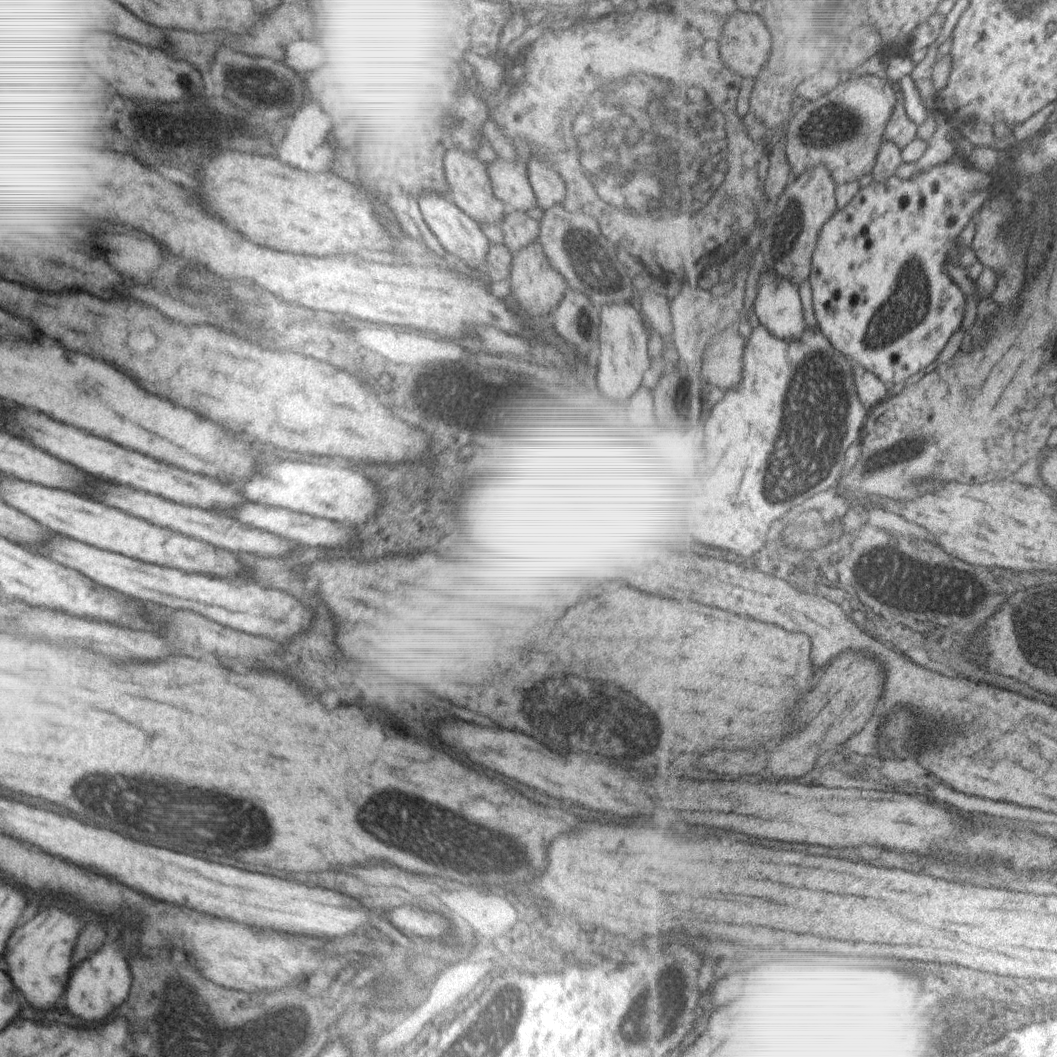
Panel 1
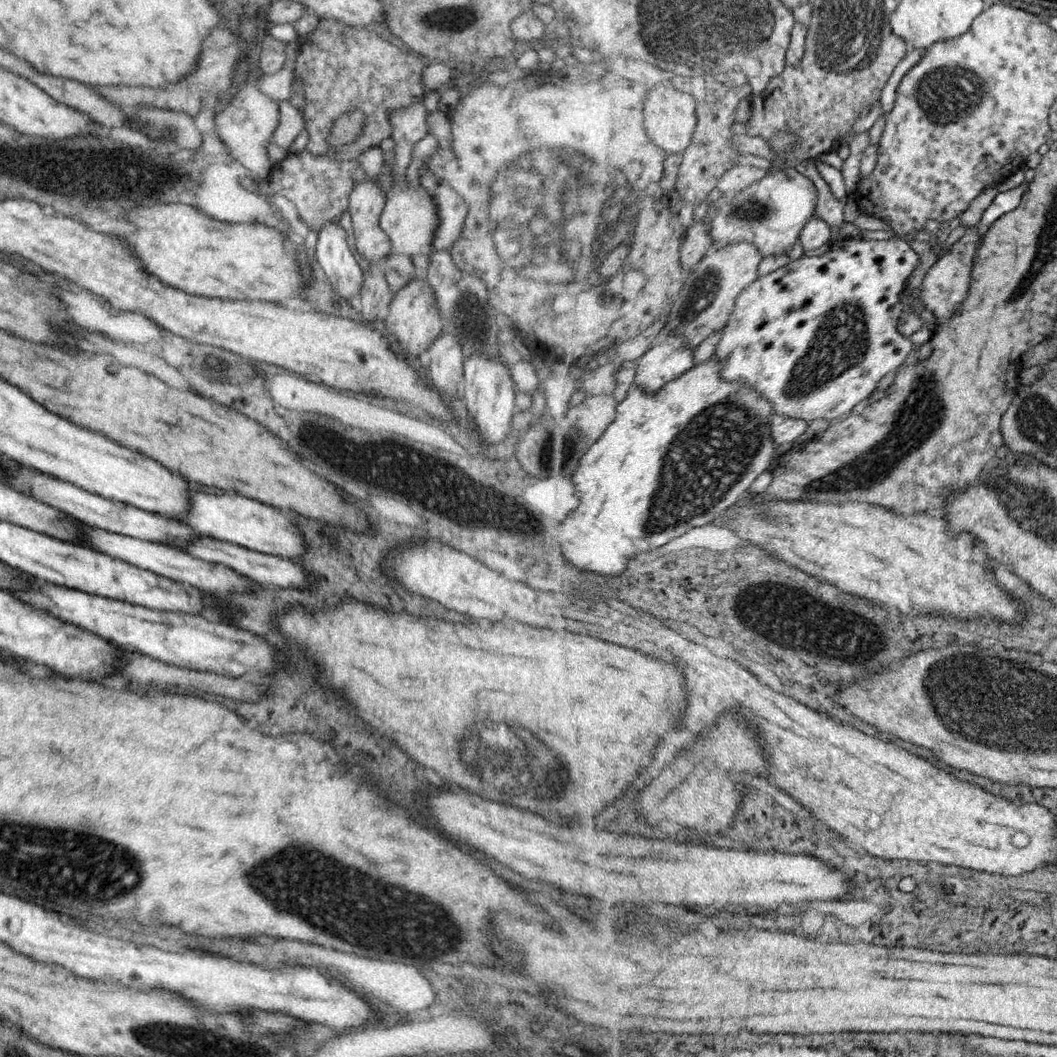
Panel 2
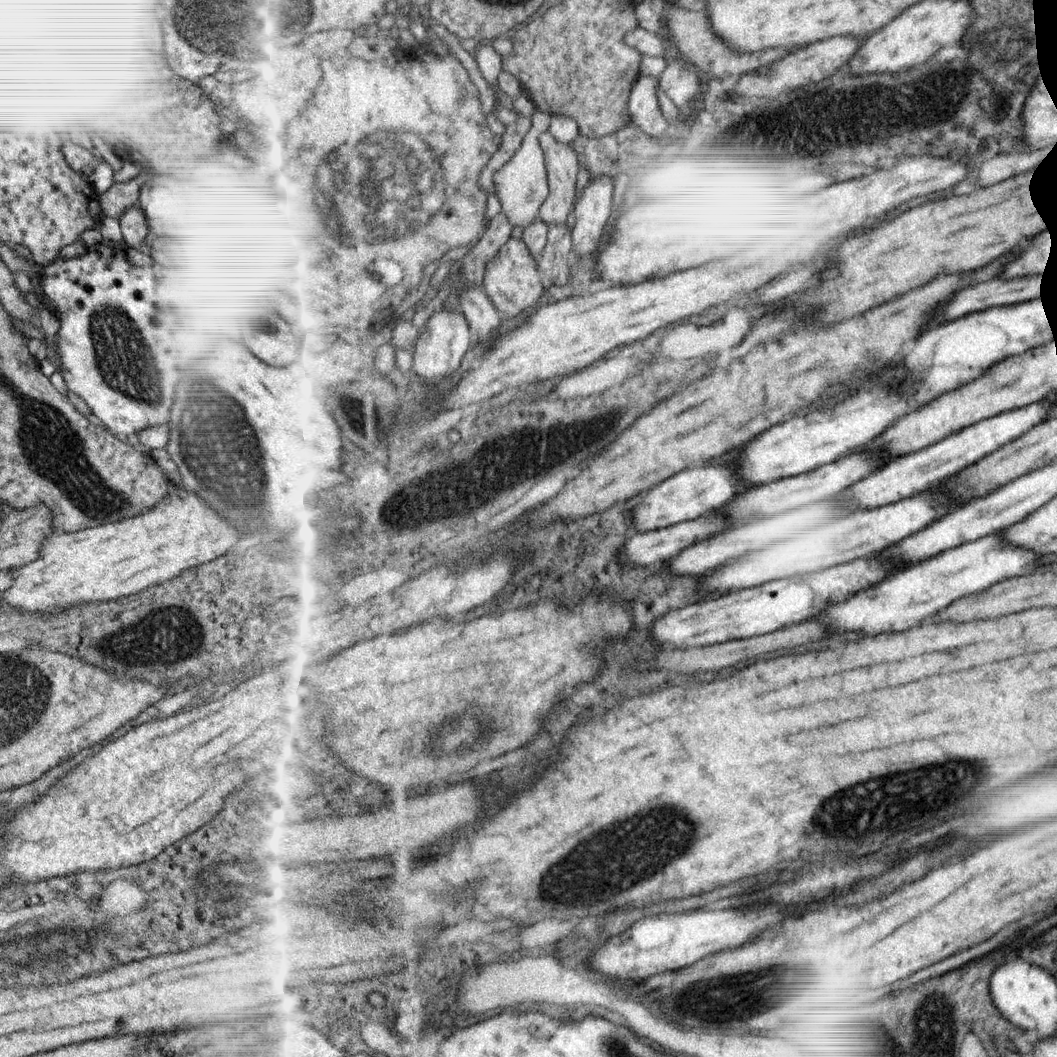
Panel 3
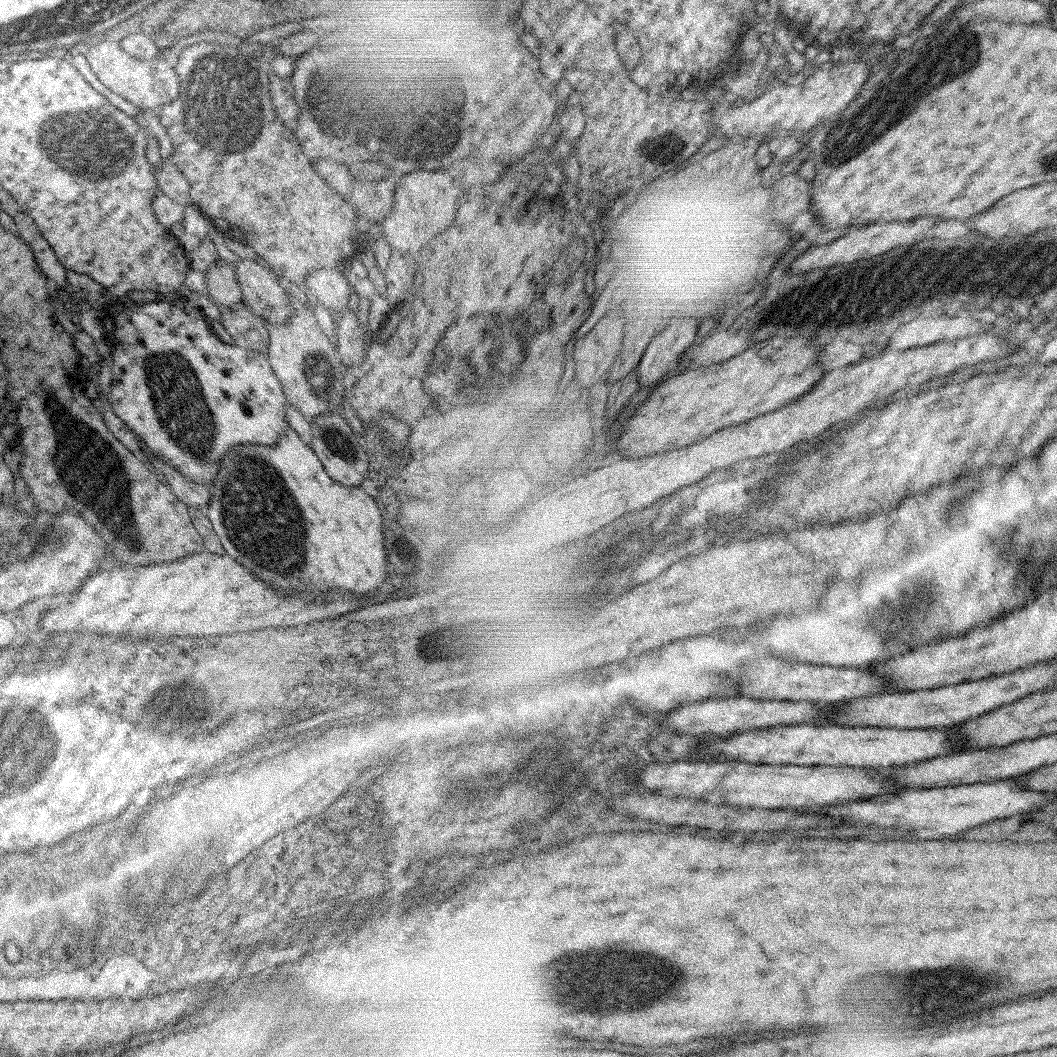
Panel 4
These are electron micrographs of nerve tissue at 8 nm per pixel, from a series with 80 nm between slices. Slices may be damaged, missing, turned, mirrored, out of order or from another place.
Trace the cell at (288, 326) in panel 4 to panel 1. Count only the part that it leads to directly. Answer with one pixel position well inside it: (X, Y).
(792, 234)

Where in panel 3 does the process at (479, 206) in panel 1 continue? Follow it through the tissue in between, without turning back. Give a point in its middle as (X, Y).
(563, 162)

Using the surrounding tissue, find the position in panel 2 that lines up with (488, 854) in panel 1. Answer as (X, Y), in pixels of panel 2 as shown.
(394, 919)

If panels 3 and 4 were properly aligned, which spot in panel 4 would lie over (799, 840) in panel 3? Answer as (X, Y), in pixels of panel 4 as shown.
(819, 1014)

